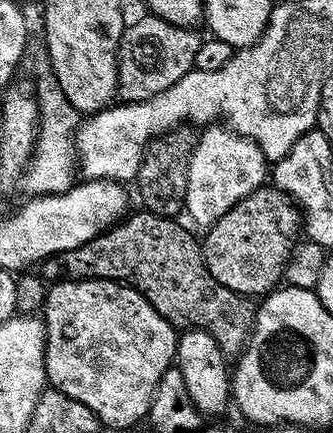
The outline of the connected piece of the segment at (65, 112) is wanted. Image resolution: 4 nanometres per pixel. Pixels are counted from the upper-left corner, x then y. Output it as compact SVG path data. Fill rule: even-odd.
M41 39L30 40L25 46L27 65L37 72L35 80L35 96L39 104L39 128L37 143L33 147L33 156L29 158L19 182L29 195L46 193L65 193L75 184L75 148L74 134L78 129L79 114L71 103L67 103L67 95L63 95L63 87L59 87L59 79L55 79L53 68L49 66L49 52Z

